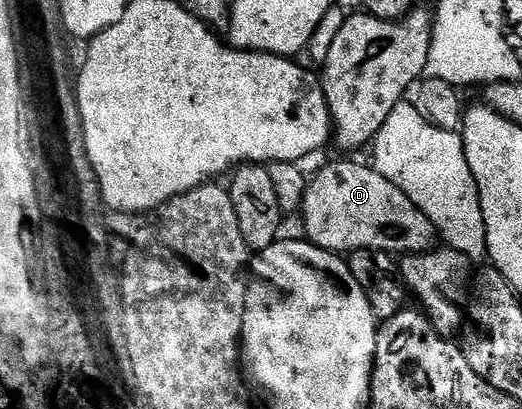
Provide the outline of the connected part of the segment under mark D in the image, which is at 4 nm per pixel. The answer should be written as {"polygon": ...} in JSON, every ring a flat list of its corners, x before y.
{"polygon":[[328,163,315,176,309,178,302,216,304,215,304,231,309,240,323,251,333,253,351,253,354,251,386,251,393,257,406,255,422,255,437,246,438,232,436,226,382,173,376,171,375,166,363,167,360,163]]}

